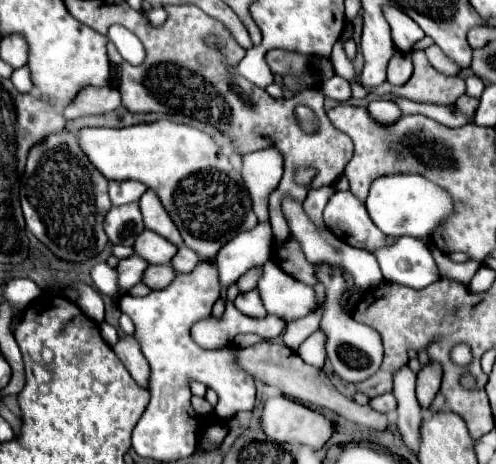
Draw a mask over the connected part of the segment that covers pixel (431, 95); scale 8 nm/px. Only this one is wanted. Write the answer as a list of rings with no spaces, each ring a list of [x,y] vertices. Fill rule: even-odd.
[[[423,50],[413,52],[413,64],[415,72],[403,86],[391,86],[383,82],[377,88],[367,88],[371,94],[377,96],[403,96],[413,102],[425,102],[425,104],[439,104],[439,106],[453,106],[459,96],[465,94],[465,82],[461,76],[445,76],[437,72]]]

